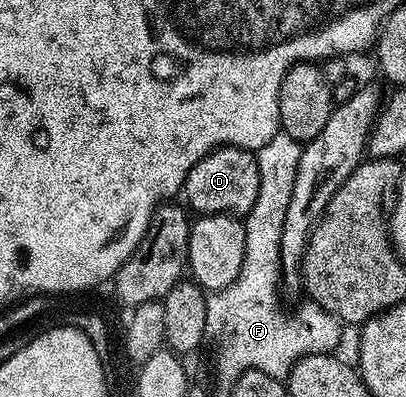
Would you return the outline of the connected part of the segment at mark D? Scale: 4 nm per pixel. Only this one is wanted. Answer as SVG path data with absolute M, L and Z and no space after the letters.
M215 148L200 162L196 162L196 166L192 166L184 185L184 197L186 196L187 200L185 200L185 203L191 209L194 207L195 213L208 216L225 216L229 214L239 218L245 217L246 213L252 210L252 206L259 194L260 170L258 169L258 157L249 148Z

